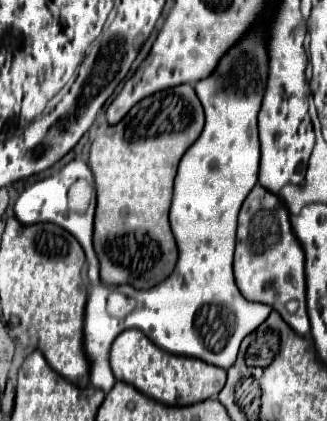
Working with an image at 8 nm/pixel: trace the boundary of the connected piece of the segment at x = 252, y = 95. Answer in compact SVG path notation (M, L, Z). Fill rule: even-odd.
M257 25L221 59L211 77L195 85L197 97L205 109L205 129L185 151L175 177L171 203L171 231L179 247L175 271L151 289L133 289L129 285L109 287L97 277L97 263L89 263L89 297L83 321L83 349L89 361L91 385L109 393L115 377L109 365L109 349L115 337L125 329L141 329L157 347L197 357L215 367L229 369L235 363L241 341L253 333L271 313L269 305L243 299L233 279L233 249L237 213L249 191L257 183L259 137L257 113L267 83L267 47L265 27ZM121 291L137 299L137 307L125 319L115 319L105 311L109 293Z

